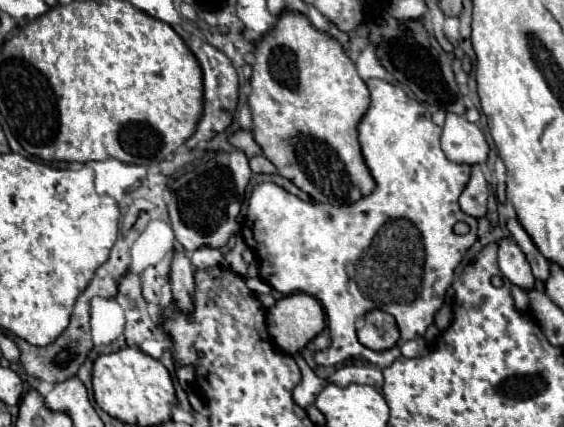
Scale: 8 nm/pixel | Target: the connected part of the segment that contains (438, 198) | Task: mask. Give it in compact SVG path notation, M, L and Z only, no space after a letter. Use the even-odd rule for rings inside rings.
M370 79L366 85L372 101L358 127L358 133L362 155L376 181L376 191L354 205L332 207L324 203L312 205L274 183L260 183L252 191L248 217L242 227L244 241L256 249L258 257L268 257L272 261L272 269L268 267L270 273L264 273L264 281L268 281L282 295L308 293L322 303L332 345L326 351L318 351L314 361L324 367L334 367L356 357L362 357L380 369L390 367L400 357L400 345L378 353L362 347L356 339L356 319L376 307L394 315L398 327L402 329L400 341L422 337L434 323L434 315L444 303L446 289L454 279L454 269L476 241L476 219L462 213L458 205L458 197L470 179L470 167L446 159L440 149L442 127L434 125L430 113L416 99L410 99L400 87L376 79ZM458 221L470 225L468 235L456 235L452 231L454 223Z

